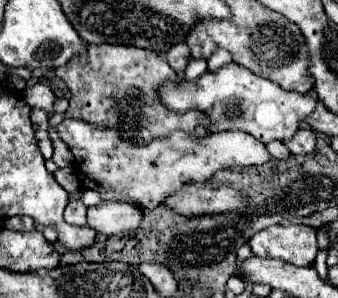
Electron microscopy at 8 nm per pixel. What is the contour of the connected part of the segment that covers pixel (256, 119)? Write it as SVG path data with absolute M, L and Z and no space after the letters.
M229 64L213 74L205 72L195 82L181 80L179 84L165 84L161 86L161 100L165 100L165 106L175 112L183 112L189 108L205 112L215 132L241 128L261 142L283 142L293 138L293 134L303 128L305 118L311 116L317 106L317 100L313 96L281 90L281 86L277 86L275 82L255 76L253 72L237 64Z

